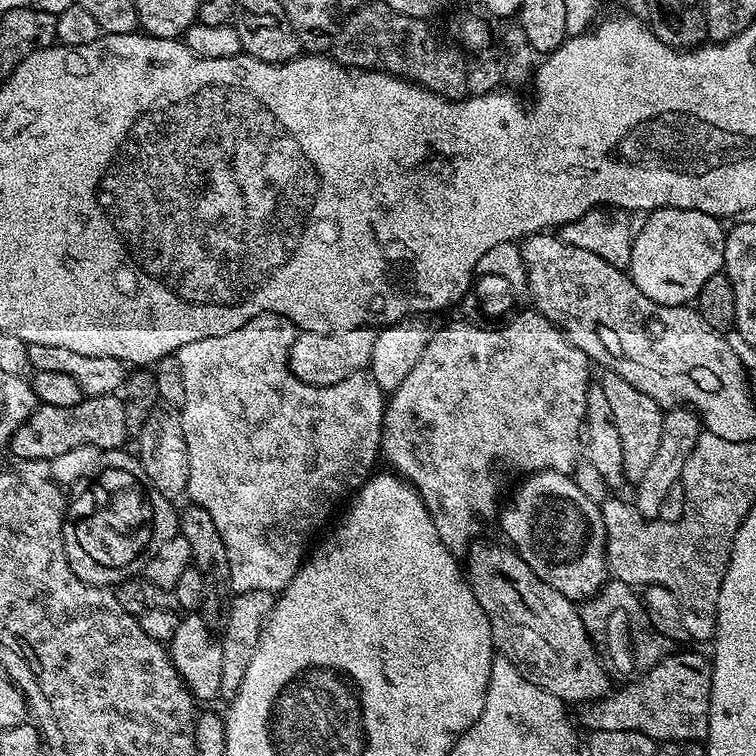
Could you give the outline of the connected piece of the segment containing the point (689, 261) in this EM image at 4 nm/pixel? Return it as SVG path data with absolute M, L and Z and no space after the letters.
M657 208L643 217L644 225L639 225L638 231L632 238L632 257L627 271L632 278L632 284L659 304L678 306L691 305L696 295L710 282L710 278L721 275L724 266L724 237L726 228L717 217L685 208Z

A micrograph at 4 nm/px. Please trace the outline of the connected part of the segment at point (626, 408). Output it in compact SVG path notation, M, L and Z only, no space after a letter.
M610 371L603 373L604 379L599 381L606 399L610 402L611 413L614 414L614 423L618 428L619 441L622 442L622 470L629 485L635 486L645 476L650 462L657 453L658 442L661 441L662 422L665 409L659 408L646 394L642 394L639 386L626 382L624 376Z

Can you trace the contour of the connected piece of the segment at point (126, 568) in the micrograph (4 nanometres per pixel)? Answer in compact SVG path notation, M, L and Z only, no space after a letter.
M128 450L101 451L92 474L79 481L74 491L76 497L66 504L64 549L70 570L82 582L107 588L141 575L146 562L179 533L177 506L153 486L139 459Z

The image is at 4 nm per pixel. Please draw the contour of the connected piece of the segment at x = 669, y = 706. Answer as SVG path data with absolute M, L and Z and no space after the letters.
M673 651L653 669L627 681L625 688L609 691L601 700L583 705L589 733L602 730L641 732L657 742L704 742L712 694L712 661L700 652Z

